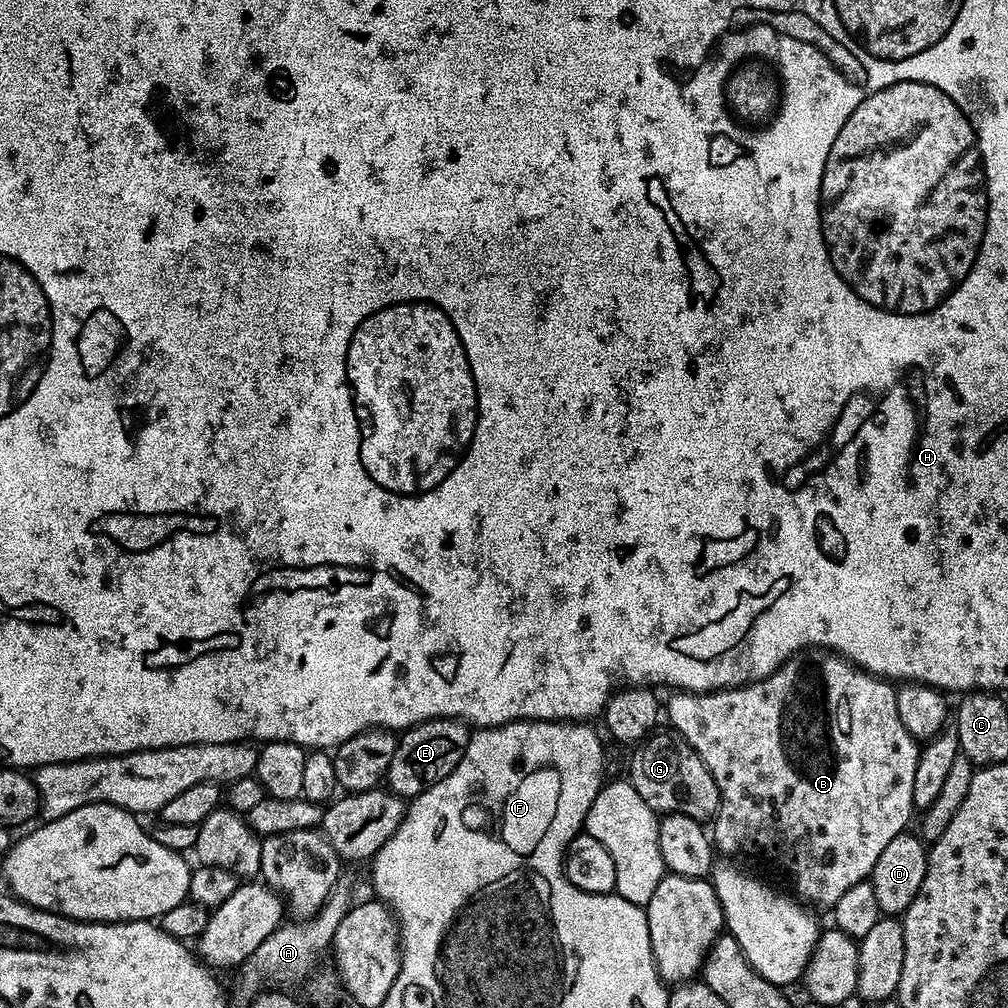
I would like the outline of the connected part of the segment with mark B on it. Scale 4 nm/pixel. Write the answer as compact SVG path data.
M813 648L799 653L798 658L785 660L778 670L752 684L743 684L740 688L722 688L718 692L676 690L669 696L672 697L666 700L666 720L672 723L669 725L674 731L694 749L698 758L706 762L706 770L710 770L718 786L720 809L716 811L710 824L715 851L725 852L728 855L725 857L728 858L732 858L735 852L745 852L748 856L765 856L766 859L773 860L778 867L788 871L788 876L792 879L791 891L805 905L813 909L831 909L838 898L842 898L842 894L850 890L850 886L871 877L874 862L878 862L882 850L886 850L887 844L909 827L908 823L914 815L914 770L918 770L921 745L908 733L906 726L902 726L902 718L898 718L896 688L889 681L871 676L834 652Z

